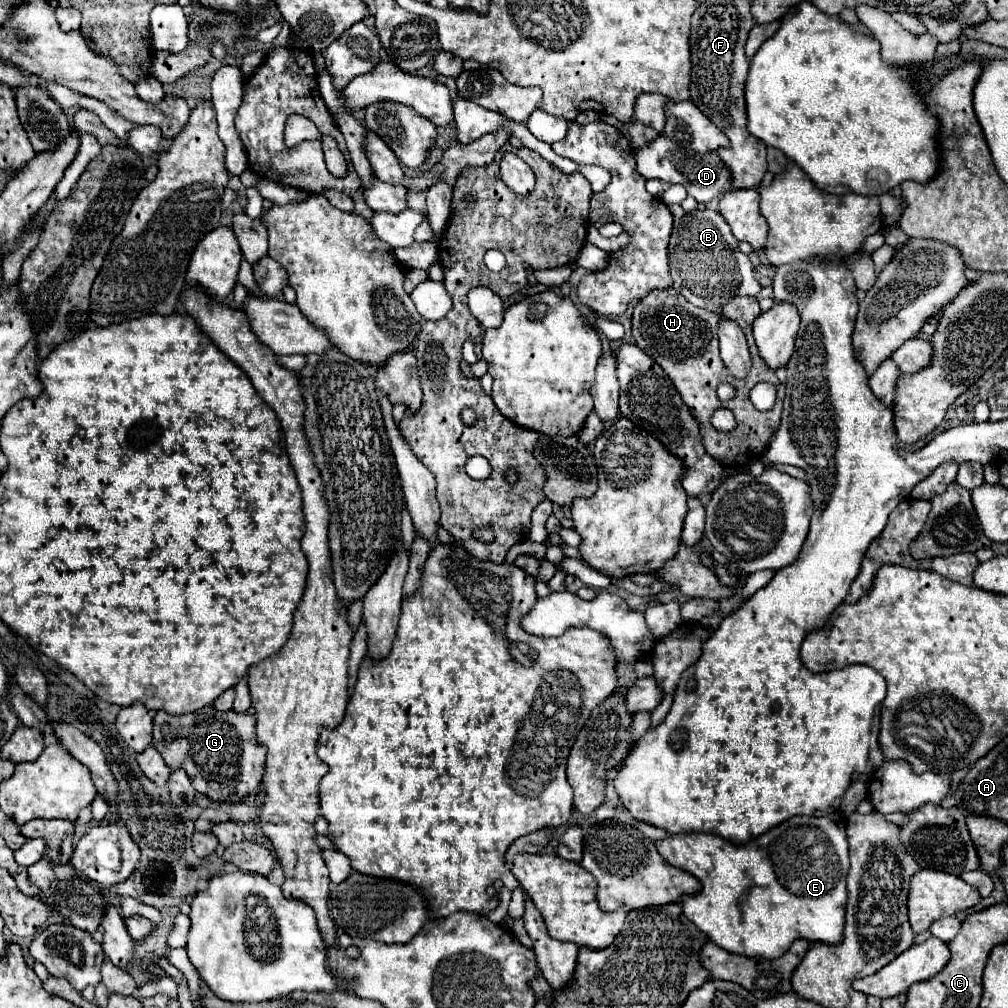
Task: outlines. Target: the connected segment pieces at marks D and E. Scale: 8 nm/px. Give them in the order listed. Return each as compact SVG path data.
M665 135L657 137L653 143L649 143L643 149L635 151L637 171L647 179L661 179L667 183L679 183L687 189L691 197L695 197L699 203L709 203L711 199L723 195L725 191L733 189L733 177L729 167L721 161L717 151L709 153L697 153L691 149L677 147L673 141L669 141Z
M839 813L811 817L797 815L775 825L767 833L735 845L729 839L711 833L677 833L655 841L657 851L675 867L683 867L701 881L701 891L681 897L681 907L687 919L699 927L719 947L747 957L775 959L783 955L795 939L839 943L845 925L845 875L849 869L845 817Z

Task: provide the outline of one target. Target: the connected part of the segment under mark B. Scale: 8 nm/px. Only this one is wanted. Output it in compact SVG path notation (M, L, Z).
M669 205L673 215L673 233L669 241L669 267L673 287L679 289L689 303L717 311L735 295L759 295L761 285L753 277L753 263L737 251L737 241L727 221L711 209L685 211L681 205Z

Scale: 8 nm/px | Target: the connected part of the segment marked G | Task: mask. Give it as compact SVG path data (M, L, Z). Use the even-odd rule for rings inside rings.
M211 705L189 715L167 715L163 711L157 711L153 719L153 747L161 753L167 767L185 769L195 791L207 795L213 801L237 803L243 797L257 795L261 791L267 749L259 745L255 739L255 715L251 711L245 711L245 713L237 713L233 709L215 711L215 707Z

